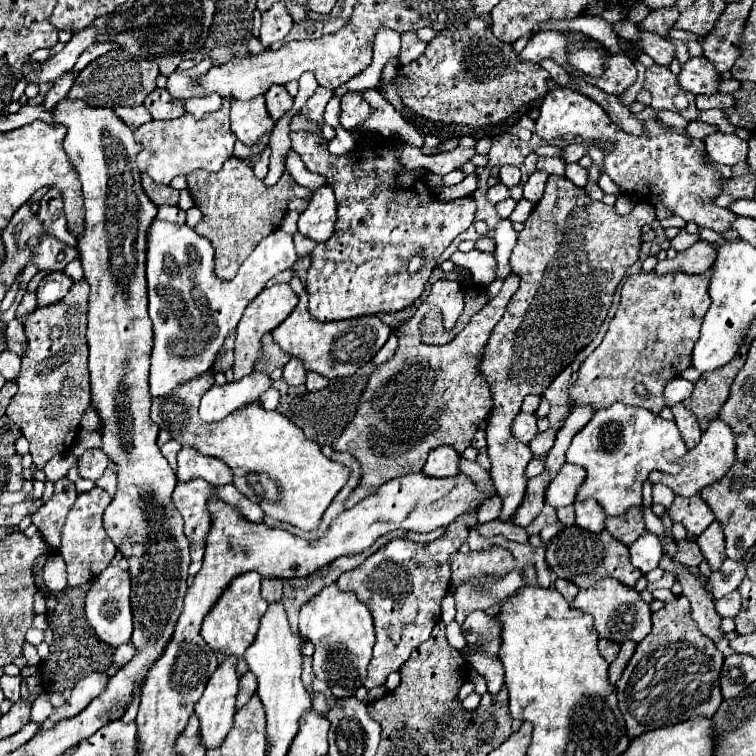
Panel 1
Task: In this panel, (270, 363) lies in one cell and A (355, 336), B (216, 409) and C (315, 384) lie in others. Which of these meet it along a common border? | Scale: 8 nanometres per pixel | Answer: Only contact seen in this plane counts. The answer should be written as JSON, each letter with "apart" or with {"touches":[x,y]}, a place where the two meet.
{"A":{"touches":[279,346]},"B":{"touches":[264,370]},"C":"apart"}

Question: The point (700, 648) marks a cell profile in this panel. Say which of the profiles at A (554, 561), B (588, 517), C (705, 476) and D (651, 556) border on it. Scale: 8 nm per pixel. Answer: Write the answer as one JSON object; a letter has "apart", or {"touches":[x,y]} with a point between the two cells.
{"A":"apart","B":"apart","C":"apart","D":"apart"}

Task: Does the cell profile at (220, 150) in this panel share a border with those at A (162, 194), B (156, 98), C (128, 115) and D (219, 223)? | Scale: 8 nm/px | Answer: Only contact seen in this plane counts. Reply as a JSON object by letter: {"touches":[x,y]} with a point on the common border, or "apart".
{"A":{"touches":[153,180]},"B":{"touches":[168,119]},"C":{"touches":[142,124]},"D":{"touches":[210,170]}}

